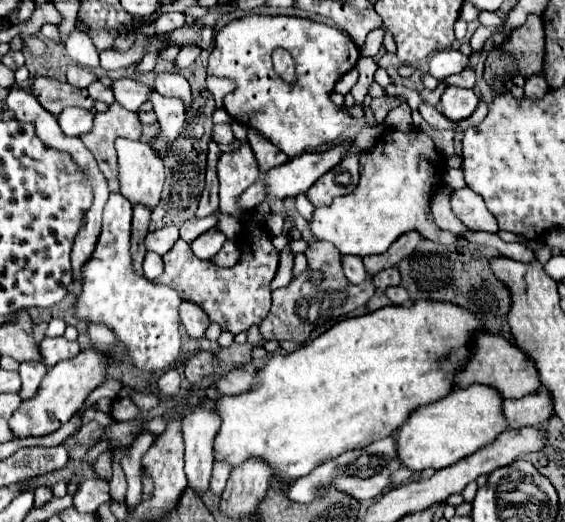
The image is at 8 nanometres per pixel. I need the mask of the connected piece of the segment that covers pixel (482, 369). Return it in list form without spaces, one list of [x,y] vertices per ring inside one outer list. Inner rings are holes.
[[[493,333],[477,335],[473,357],[467,363],[465,371],[457,373],[455,383],[457,383],[457,387],[469,387],[473,383],[485,383],[485,385],[499,389],[499,393],[505,399],[519,399],[519,397],[525,397],[529,393],[539,391],[539,387],[541,387],[535,363],[519,347],[515,347],[509,339],[505,339],[501,335],[493,335]]]

